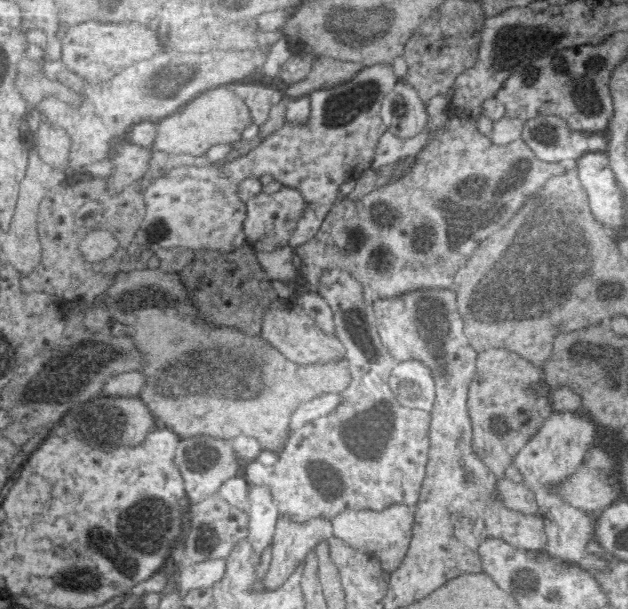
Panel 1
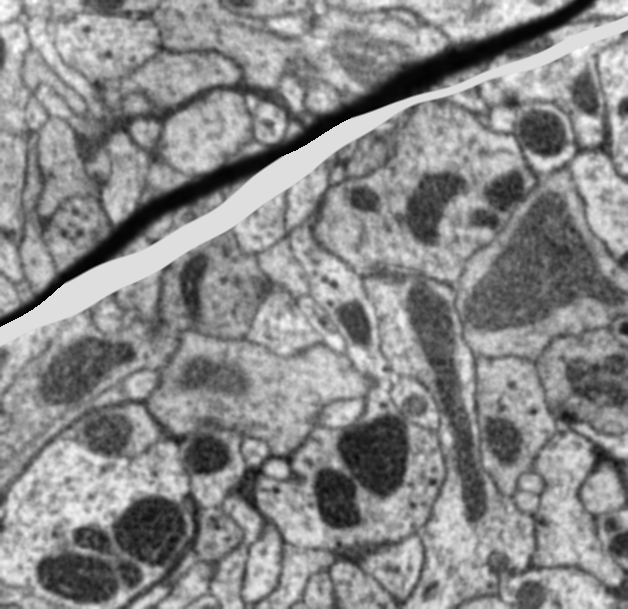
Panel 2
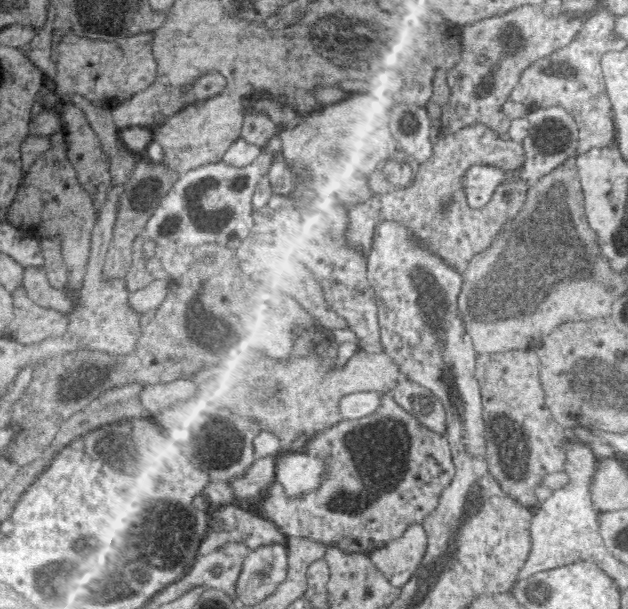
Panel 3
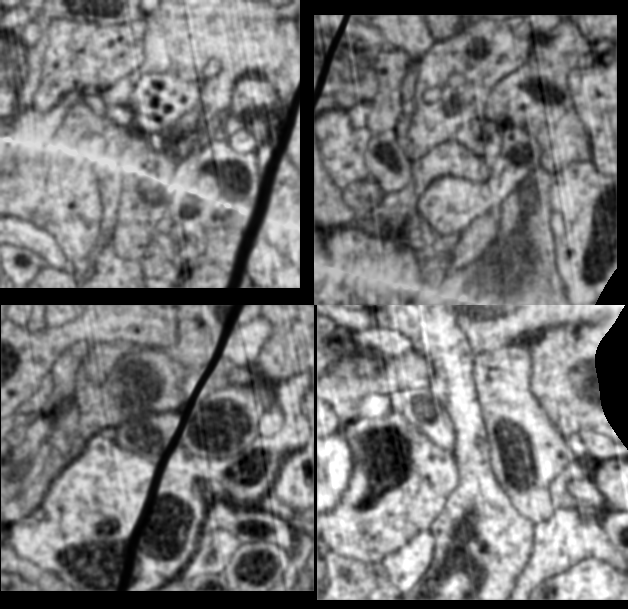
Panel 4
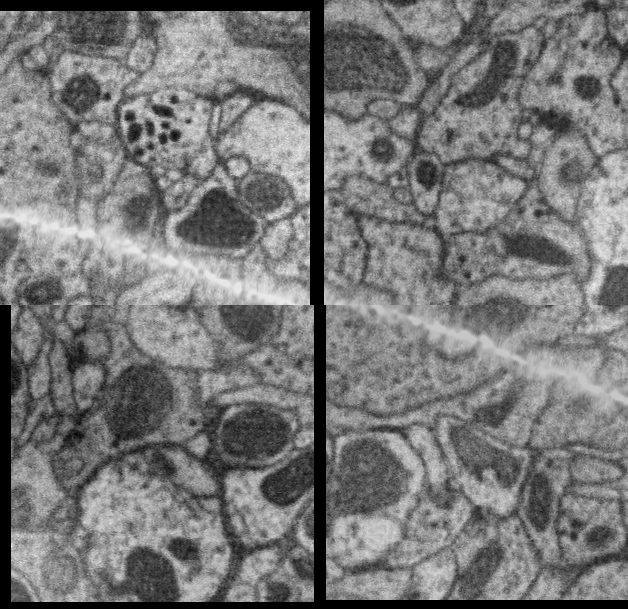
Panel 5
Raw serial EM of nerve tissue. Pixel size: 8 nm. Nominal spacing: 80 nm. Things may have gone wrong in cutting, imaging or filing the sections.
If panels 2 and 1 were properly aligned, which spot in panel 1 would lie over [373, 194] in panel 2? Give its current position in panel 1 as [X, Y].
[384, 210]

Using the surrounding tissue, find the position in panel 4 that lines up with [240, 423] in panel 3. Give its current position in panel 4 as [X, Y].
[236, 408]

